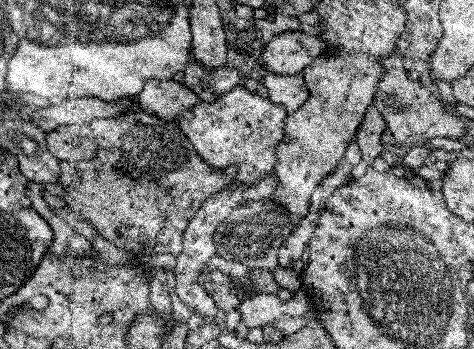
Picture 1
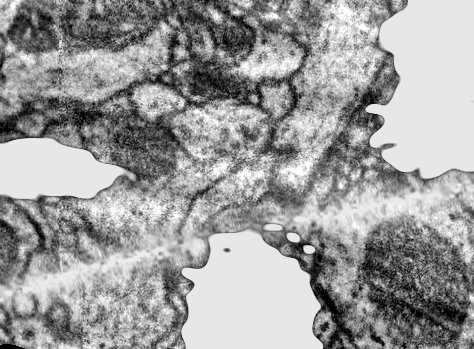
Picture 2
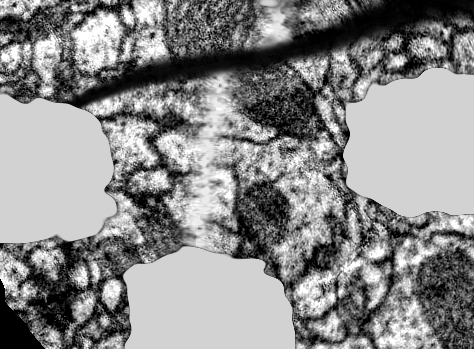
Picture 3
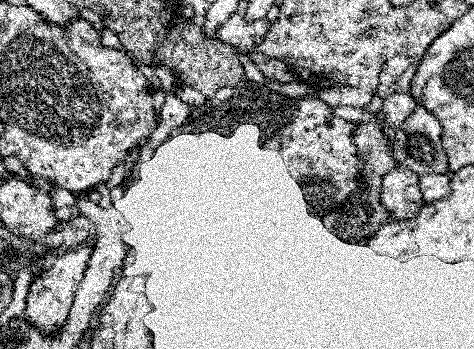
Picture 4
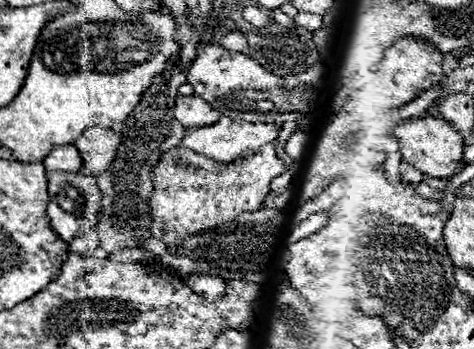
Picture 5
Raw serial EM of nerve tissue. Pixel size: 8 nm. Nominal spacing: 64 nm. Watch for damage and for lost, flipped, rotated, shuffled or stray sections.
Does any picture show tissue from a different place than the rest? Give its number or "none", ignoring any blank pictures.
none

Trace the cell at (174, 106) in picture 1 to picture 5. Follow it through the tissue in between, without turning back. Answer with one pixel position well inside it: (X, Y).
(190, 112)

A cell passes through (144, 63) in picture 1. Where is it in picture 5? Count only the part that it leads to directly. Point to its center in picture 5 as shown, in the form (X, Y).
(92, 63)

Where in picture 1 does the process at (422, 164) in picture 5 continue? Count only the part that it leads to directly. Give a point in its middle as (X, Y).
(468, 188)

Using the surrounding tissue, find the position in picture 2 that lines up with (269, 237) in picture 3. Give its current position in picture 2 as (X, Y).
(127, 138)

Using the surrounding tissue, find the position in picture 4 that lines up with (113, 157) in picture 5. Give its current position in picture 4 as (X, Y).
(385, 190)

